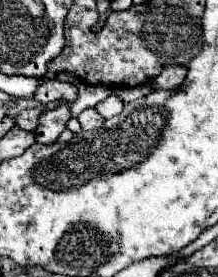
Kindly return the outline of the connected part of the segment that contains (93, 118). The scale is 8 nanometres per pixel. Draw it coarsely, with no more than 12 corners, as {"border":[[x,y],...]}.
{"border":[[83,110],[77,120],[83,130],[95,130],[105,120],[93,110]]}

